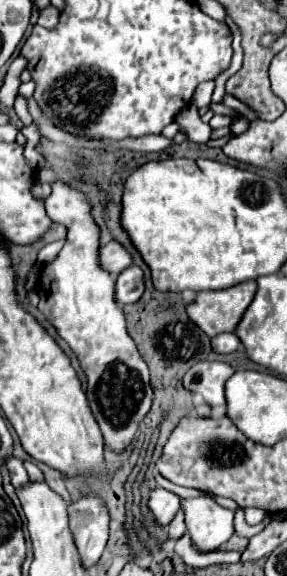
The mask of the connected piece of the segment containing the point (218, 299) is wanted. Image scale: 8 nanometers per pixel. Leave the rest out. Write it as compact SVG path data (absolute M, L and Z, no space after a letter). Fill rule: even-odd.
M244 281L222 291L202 291L186 311L208 337L234 333L244 311L252 303L254 293L256 281Z

